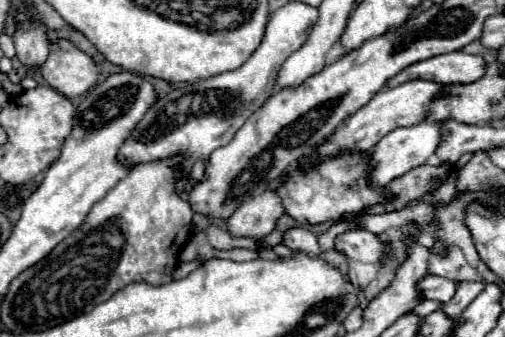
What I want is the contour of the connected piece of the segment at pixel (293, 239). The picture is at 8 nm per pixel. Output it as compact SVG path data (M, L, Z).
M290 229L288 233L284 233L284 245L290 247L292 251L304 253L308 257L318 257L320 249L318 249L318 241L316 235L312 235L306 229Z

